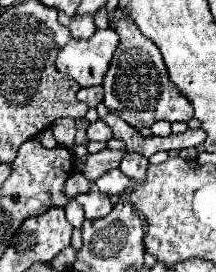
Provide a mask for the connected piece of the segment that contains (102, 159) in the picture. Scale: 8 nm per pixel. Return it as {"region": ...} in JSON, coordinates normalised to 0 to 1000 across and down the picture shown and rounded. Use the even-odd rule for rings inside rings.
{"region":[[[477,548],[477,555],[440,563],[440,570],[412,570],[384,636],[403,636],[403,651],[421,665],[440,665],[449,651],[468,651],[477,636],[495,636],[505,621],[532,621],[551,607],[560,570],[569,563],[551,563],[551,555],[495,555],[495,548]]]}

